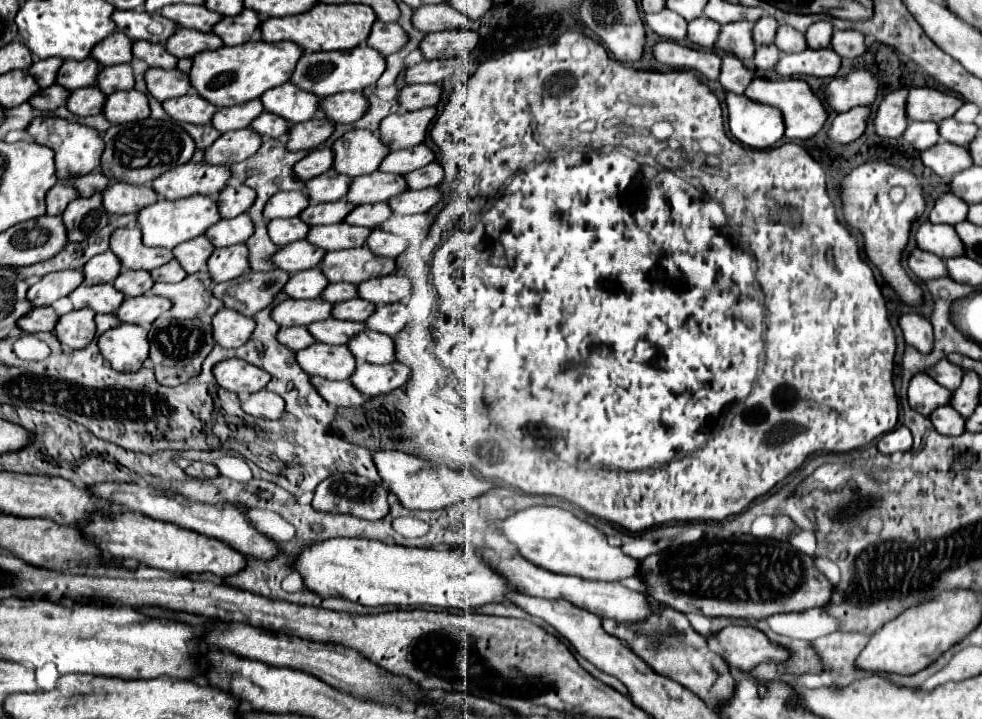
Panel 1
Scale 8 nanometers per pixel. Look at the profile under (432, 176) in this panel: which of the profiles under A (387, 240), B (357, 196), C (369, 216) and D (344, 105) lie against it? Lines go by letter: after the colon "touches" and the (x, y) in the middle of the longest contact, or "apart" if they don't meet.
A: apart
B: touches (405, 182)
C: apart
D: apart

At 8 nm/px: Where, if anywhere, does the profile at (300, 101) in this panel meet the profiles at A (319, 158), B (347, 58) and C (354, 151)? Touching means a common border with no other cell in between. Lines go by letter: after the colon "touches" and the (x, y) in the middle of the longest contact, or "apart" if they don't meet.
A: apart
B: touches (305, 90)
C: apart

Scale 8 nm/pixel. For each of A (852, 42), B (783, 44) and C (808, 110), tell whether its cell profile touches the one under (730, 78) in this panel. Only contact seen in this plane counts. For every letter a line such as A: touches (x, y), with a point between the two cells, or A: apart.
A: apart
B: apart
C: touches (748, 84)

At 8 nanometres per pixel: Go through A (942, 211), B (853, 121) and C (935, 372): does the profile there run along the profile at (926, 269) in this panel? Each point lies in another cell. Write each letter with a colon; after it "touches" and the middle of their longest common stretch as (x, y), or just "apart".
A: apart
B: apart
C: apart

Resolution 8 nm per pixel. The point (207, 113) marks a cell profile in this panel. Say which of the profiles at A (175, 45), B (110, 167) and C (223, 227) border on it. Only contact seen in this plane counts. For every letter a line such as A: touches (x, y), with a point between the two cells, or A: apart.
A: apart
B: touches (177, 121)
C: apart

